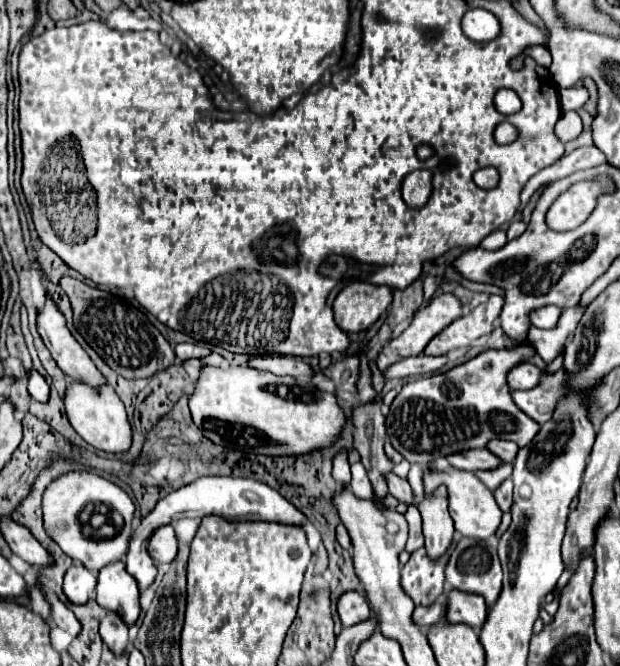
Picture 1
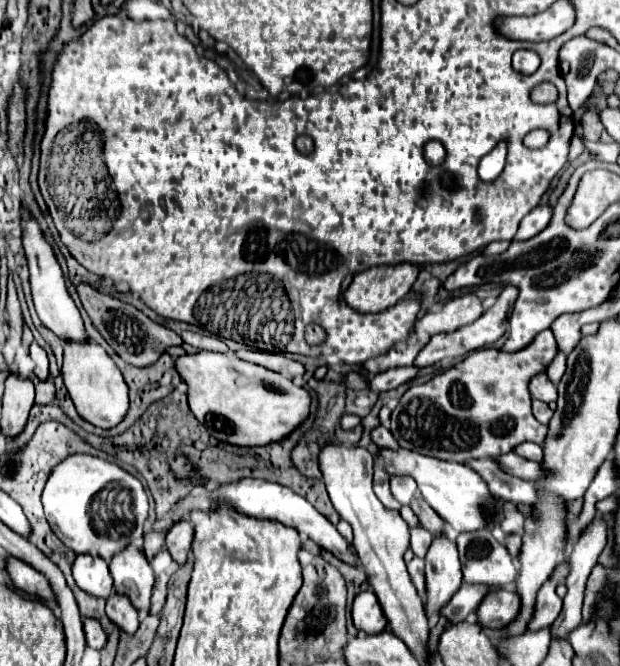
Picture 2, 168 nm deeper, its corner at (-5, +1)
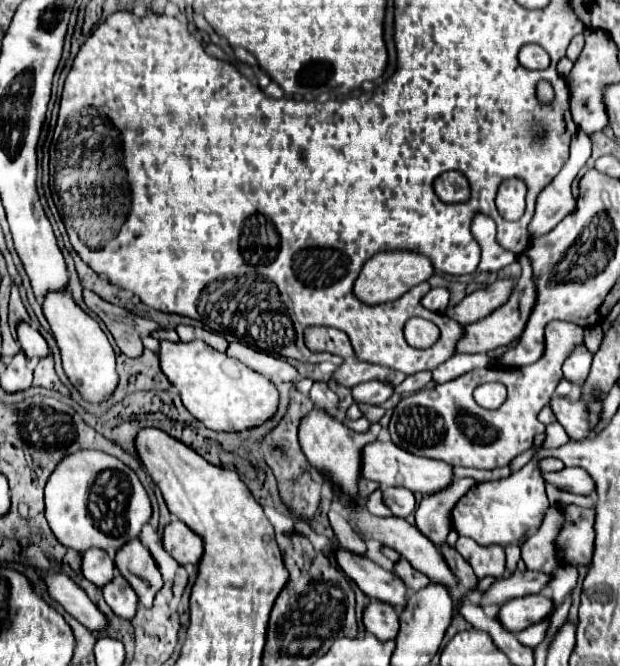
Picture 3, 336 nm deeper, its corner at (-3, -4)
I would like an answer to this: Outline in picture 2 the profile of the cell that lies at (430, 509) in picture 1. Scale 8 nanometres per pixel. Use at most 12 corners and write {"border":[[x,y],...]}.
{"border":[[434,538],[426,554],[426,616],[462,586],[456,544]]}

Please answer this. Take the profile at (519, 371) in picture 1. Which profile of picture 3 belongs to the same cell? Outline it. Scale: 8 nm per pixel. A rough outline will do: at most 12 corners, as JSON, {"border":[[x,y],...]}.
{"border":[[550,399],[550,409],[570,439],[590,435],[588,409],[580,399]]}

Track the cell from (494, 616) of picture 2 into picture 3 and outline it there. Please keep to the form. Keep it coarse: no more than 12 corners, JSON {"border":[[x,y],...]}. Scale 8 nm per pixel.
{"border":[[538,593],[510,599],[498,621],[512,633],[554,611],[552,601]]}

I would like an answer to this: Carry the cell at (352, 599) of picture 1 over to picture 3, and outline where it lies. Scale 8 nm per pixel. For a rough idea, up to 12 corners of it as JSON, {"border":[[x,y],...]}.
{"border":[[370,601],[362,613],[366,633],[396,639],[394,607]]}

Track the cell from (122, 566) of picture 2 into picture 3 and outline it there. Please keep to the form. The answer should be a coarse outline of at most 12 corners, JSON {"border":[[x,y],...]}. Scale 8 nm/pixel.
{"border":[[132,539],[114,563],[144,607],[164,583],[150,551]]}

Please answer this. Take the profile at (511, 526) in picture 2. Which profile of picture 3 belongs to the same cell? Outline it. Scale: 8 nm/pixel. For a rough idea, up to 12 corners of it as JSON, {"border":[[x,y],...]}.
{"border":[[510,543],[506,551],[506,569],[514,571],[520,559],[520,545]]}

